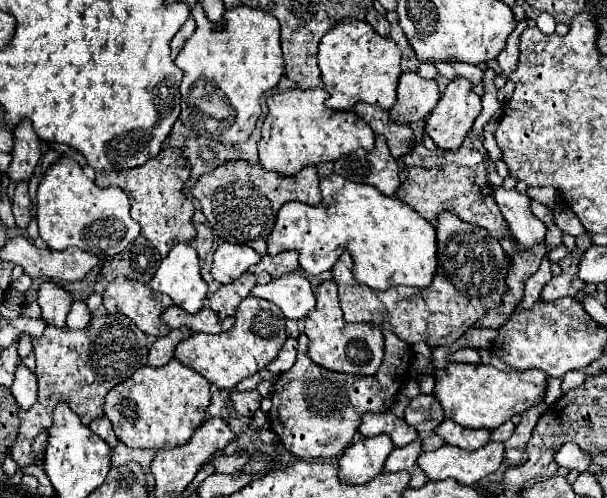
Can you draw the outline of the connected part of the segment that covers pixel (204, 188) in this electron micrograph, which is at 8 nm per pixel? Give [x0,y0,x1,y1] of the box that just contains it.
[191,161,321,255]

